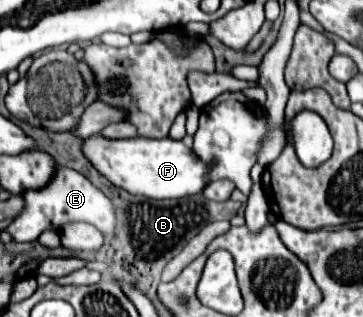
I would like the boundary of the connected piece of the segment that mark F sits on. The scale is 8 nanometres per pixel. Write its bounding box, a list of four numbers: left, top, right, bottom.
[82,135,206,199]

